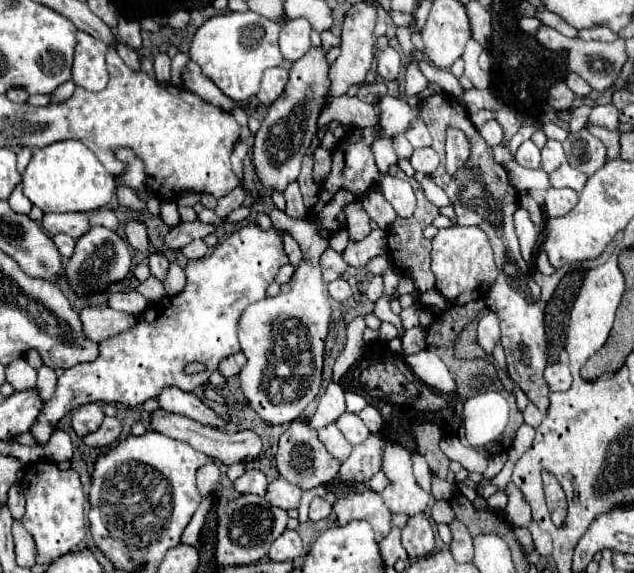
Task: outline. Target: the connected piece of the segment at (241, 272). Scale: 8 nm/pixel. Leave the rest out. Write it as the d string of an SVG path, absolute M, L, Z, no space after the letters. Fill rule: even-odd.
M247 224L233 232L223 244L217 244L209 256L189 260L185 266L187 284L185 288L175 296L165 296L159 302L153 302L143 310L141 314L135 314L135 324L127 332L119 332L115 336L109 336L107 340L99 342L99 356L93 362L81 362L71 368L67 368L57 382L57 390L53 398L43 406L35 426L31 428L33 436L39 444L47 444L49 436L53 434L57 422L69 412L79 408L81 404L89 402L121 402L127 406L139 406L141 402L159 396L159 390L163 386L179 386L181 390L195 390L197 386L207 386L209 376L217 370L219 362L231 354L241 352L239 340L237 340L237 322L243 314L243 310L267 298L267 286L275 280L277 270L285 264L289 264L289 256L283 248L283 230L271 226L269 230L263 230L259 224ZM187 362L207 362L207 370L203 374L183 374L183 366Z

